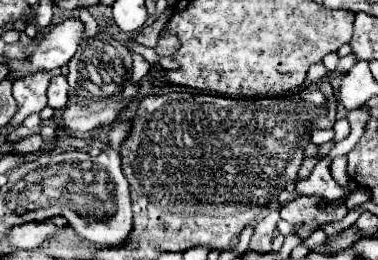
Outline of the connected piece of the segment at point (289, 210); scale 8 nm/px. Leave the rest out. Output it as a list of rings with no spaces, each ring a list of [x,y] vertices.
[[[298,195],[280,209],[280,217],[298,225],[298,235],[304,239],[316,229],[316,225],[328,221],[340,221],[348,213],[346,205],[328,205],[326,211],[320,211],[318,207],[322,203],[326,203],[322,197]]]

